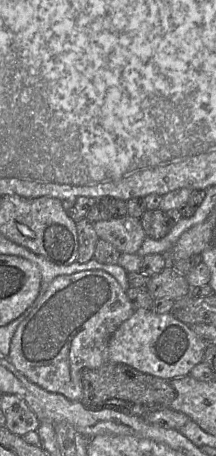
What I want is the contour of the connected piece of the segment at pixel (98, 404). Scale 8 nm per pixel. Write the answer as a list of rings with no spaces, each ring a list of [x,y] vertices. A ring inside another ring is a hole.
[[[107,362],[96,369],[83,370],[80,403],[89,410],[113,409],[144,418],[147,414],[168,409],[175,398],[169,380],[142,373],[123,363]]]

